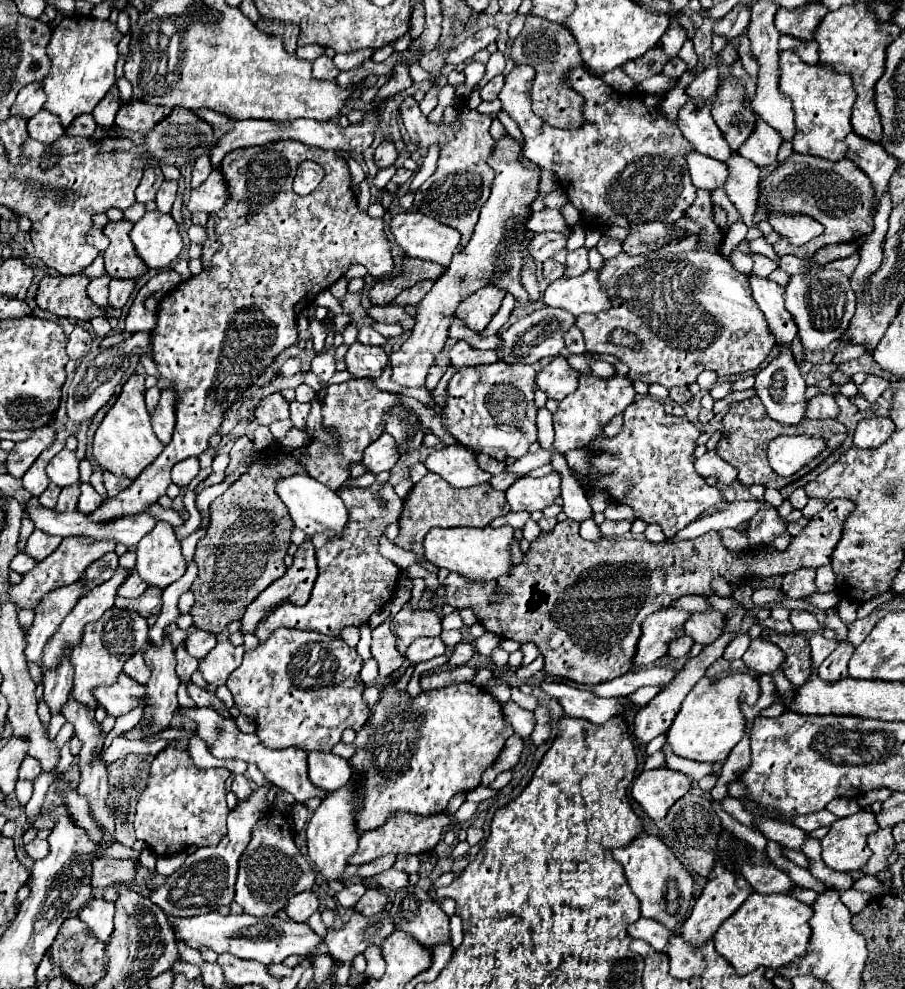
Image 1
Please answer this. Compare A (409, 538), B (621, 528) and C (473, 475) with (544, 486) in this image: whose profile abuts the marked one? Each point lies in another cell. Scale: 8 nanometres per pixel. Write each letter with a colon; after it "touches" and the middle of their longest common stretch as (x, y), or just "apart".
A: touches (507, 502)
B: apart
C: apart

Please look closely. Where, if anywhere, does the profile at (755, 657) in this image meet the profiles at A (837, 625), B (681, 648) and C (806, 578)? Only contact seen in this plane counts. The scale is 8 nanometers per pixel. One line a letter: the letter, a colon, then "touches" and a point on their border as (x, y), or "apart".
A: apart
B: apart
C: apart

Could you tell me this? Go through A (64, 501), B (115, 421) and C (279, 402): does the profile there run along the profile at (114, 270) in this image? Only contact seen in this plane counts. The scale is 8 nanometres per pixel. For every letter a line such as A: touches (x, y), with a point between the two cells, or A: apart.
A: apart
B: apart
C: apart

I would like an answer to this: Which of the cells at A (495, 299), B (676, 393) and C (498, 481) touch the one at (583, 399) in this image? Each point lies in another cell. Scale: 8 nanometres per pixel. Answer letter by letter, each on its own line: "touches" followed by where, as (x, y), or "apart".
A: apart
B: apart
C: apart

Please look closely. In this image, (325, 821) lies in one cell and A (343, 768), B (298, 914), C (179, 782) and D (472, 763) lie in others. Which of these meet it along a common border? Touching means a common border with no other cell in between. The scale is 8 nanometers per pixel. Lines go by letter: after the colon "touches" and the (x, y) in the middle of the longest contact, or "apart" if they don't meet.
A: touches (341, 786)
B: apart
C: apart
D: touches (355, 808)

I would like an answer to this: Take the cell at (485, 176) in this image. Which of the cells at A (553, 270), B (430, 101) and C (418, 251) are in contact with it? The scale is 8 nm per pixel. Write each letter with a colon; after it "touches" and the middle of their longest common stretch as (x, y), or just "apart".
A: apart
B: touches (421, 110)
C: touches (442, 224)

